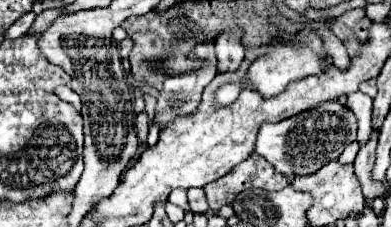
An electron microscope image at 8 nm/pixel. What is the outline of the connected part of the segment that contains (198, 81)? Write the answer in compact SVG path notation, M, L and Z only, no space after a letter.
M213 41L197 43L193 49L193 55L199 59L207 59L205 67L187 75L179 77L167 77L163 83L163 89L159 91L157 105L155 105L155 119L159 123L159 129L163 131L175 117L191 115L193 109L197 109L201 101L201 93L211 83L211 79L217 75L215 69L215 49Z

